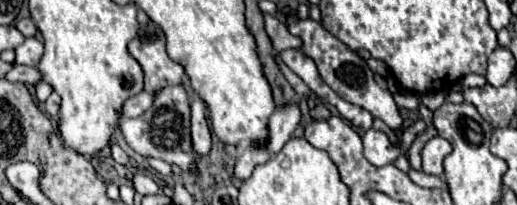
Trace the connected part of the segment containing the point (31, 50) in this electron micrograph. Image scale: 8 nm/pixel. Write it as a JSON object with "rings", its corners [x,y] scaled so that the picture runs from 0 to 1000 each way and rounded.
{"rings":[[[50,185],[35,234],[31,234],[31,312],[50,312],[50,322],[70,322],[81,283],[85,215],[74,185]]]}

